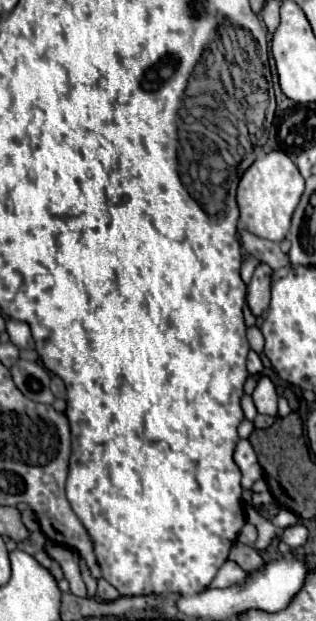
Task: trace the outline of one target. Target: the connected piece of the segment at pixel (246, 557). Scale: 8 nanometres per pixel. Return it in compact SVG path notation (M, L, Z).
M235 543L235 545L231 547L229 559L233 559L235 563L239 563L239 567L241 567L243 571L247 571L247 573L251 573L251 571L255 571L255 569L259 569L259 567L263 565L261 555L259 555L253 547L243 545L243 543Z

